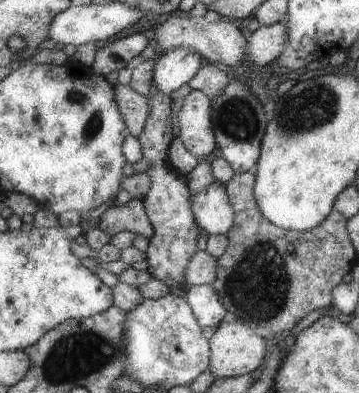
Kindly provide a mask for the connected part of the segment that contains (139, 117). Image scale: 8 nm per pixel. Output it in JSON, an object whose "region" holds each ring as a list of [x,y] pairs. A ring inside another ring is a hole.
{"region":[[[115,85],[113,89],[115,89],[115,103],[119,107],[119,115],[125,121],[125,127],[133,137],[139,137],[149,117],[149,99],[123,85]]]}

